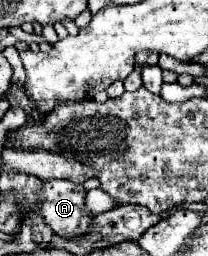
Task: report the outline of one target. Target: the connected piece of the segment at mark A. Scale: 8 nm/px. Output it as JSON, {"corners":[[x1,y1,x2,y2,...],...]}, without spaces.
{"corners":[[49,180,41,184,41,196,37,200,41,218,61,238,81,238,89,232,95,214,85,206,87,190,83,184,69,180]]}

